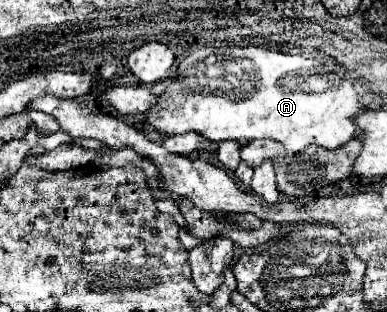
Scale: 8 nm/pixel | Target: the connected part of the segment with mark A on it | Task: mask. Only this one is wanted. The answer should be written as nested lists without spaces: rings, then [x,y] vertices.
[[[194,50],[190,52],[180,64],[178,64],[178,78],[166,88],[166,92],[158,98],[156,106],[150,108],[148,112],[148,122],[164,132],[164,134],[184,134],[188,130],[194,130],[194,132],[200,132],[204,138],[208,140],[216,140],[216,142],[222,142],[222,140],[238,140],[238,142],[250,142],[250,140],[256,140],[256,138],[272,138],[272,140],[278,140],[282,142],[288,152],[300,152],[304,150],[306,146],[310,144],[318,144],[318,146],[324,146],[324,148],[338,148],[342,144],[346,144],[348,140],[352,140],[356,134],[360,134],[360,128],[356,128],[356,122],[354,118],[360,114],[360,110],[364,110],[364,96],[362,96],[362,88],[358,82],[352,82],[348,78],[340,78],[336,76],[336,72],[330,72],[328,66],[318,60],[318,58],[312,58],[312,60],[302,60],[302,54],[286,54],[286,52],[276,52],[276,54],[256,54],[256,50]]]

